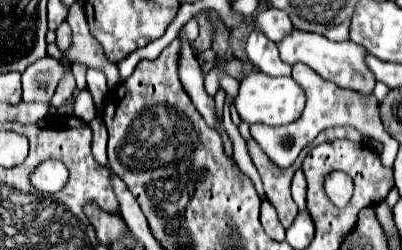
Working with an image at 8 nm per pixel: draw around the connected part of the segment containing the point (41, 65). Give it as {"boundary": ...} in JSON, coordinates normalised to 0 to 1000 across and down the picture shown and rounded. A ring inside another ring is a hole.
{"boundary":[[[114,224],[109,240],[90,240],[55,296],[55,400],[60,408],[124,408],[139,336],[149,328],[159,272],[149,240]]]}

